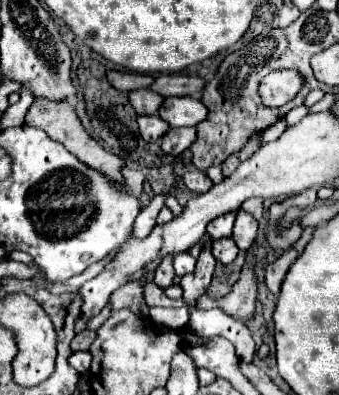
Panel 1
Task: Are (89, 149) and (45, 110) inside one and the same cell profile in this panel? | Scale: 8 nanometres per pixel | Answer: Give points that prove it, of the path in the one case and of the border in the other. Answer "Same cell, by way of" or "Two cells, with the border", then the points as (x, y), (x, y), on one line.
Same cell, by way of (78, 141)

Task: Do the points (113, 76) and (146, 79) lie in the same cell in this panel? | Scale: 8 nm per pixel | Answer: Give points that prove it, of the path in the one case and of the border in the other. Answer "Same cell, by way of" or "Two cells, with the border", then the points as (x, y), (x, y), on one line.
Same cell, by way of (130, 81)

